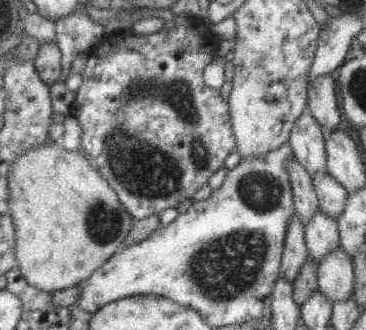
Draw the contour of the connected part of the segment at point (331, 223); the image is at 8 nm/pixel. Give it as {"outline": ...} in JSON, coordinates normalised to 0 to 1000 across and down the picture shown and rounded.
{"outline":[[[869,639],[831,679],[831,739],[842,761],[842,785],[869,797],[929,742],[921,661]]]}

